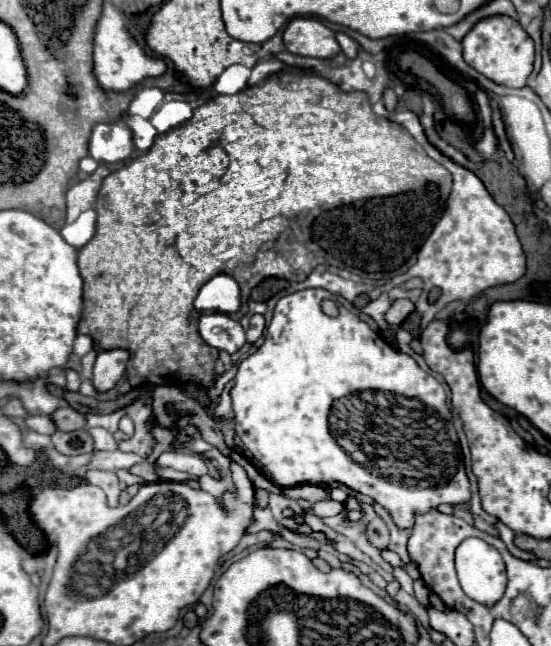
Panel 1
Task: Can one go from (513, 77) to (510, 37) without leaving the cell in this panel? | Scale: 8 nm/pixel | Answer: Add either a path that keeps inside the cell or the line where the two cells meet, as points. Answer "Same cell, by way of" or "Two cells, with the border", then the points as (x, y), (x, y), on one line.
Same cell, by way of (512, 76)

